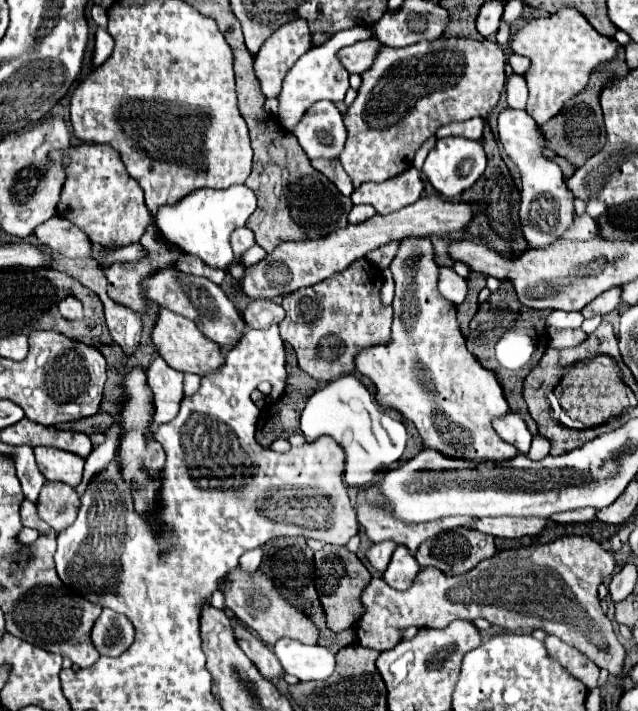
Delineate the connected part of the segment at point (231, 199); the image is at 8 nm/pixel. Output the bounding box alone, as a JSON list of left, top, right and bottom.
[156,184,256,270]

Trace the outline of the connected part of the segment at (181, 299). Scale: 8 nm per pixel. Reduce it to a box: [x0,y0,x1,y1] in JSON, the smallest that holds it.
[144,268,246,348]

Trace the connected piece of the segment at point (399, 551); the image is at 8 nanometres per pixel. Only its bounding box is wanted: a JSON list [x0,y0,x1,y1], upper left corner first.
[382,546,420,590]

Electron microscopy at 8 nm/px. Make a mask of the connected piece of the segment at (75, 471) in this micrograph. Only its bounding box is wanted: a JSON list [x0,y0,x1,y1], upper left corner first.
[34,446,84,488]

